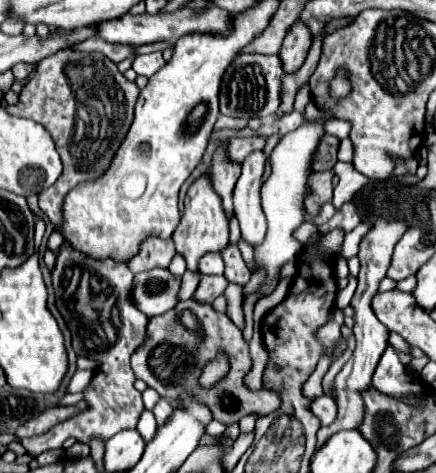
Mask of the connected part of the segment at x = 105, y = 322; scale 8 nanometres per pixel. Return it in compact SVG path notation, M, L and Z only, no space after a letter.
M66 240L62 244L62 248L58 250L56 266L52 270L52 286L54 286L54 294L56 294L56 306L72 330L72 346L74 346L76 354L88 356L96 362L100 360L100 368L98 368L100 372L94 374L92 382L84 390L84 400L88 400L88 410L84 410L80 416L64 420L62 424L54 426L52 430L48 430L42 436L24 438L22 446L30 454L40 454L48 448L62 448L64 440L70 436L74 436L78 442L88 444L88 440L92 436L100 436L102 440L108 440L110 436L118 434L120 430L136 428L136 422L144 410L144 402L142 402L142 394L134 388L136 376L130 368L130 356L144 342L148 316L144 316L144 312L140 312L136 308L136 304L132 304L132 280L134 280L134 274L128 270L126 264L116 264L116 260L92 260L90 256L84 256L84 252L76 252L76 248L72 248Z

